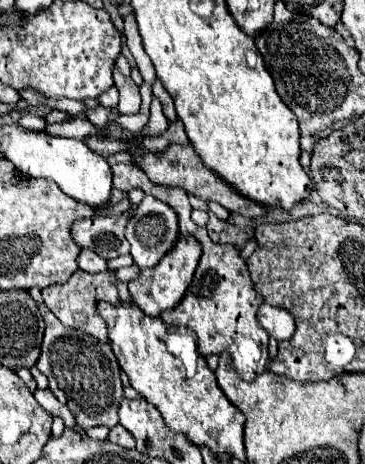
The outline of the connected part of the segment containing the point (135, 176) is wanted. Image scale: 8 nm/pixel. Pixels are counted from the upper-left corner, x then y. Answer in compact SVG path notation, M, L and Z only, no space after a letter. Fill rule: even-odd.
M117 164L113 166L113 186L121 192L129 192L133 188L143 190L145 194L155 196L157 200L171 204L173 210L177 210L177 220L179 220L179 232L183 234L193 234L201 246L203 254L199 260L199 266L195 270L195 276L181 298L181 304L177 308L171 308L169 312L161 312L161 320L169 326L187 326L197 334L197 350L201 356L211 356L211 354L223 354L229 352L233 358L233 368L241 376L241 380L255 380L261 372L267 370L269 364L269 352L267 352L267 342L269 336L261 328L257 320L257 308L261 306L263 298L255 292L253 282L249 278L247 262L241 260L239 248L231 244L217 244L207 236L207 230L203 226L197 226L191 220L191 204L187 200L187 192L181 188L165 188L159 184L153 184L141 168L133 164Z

